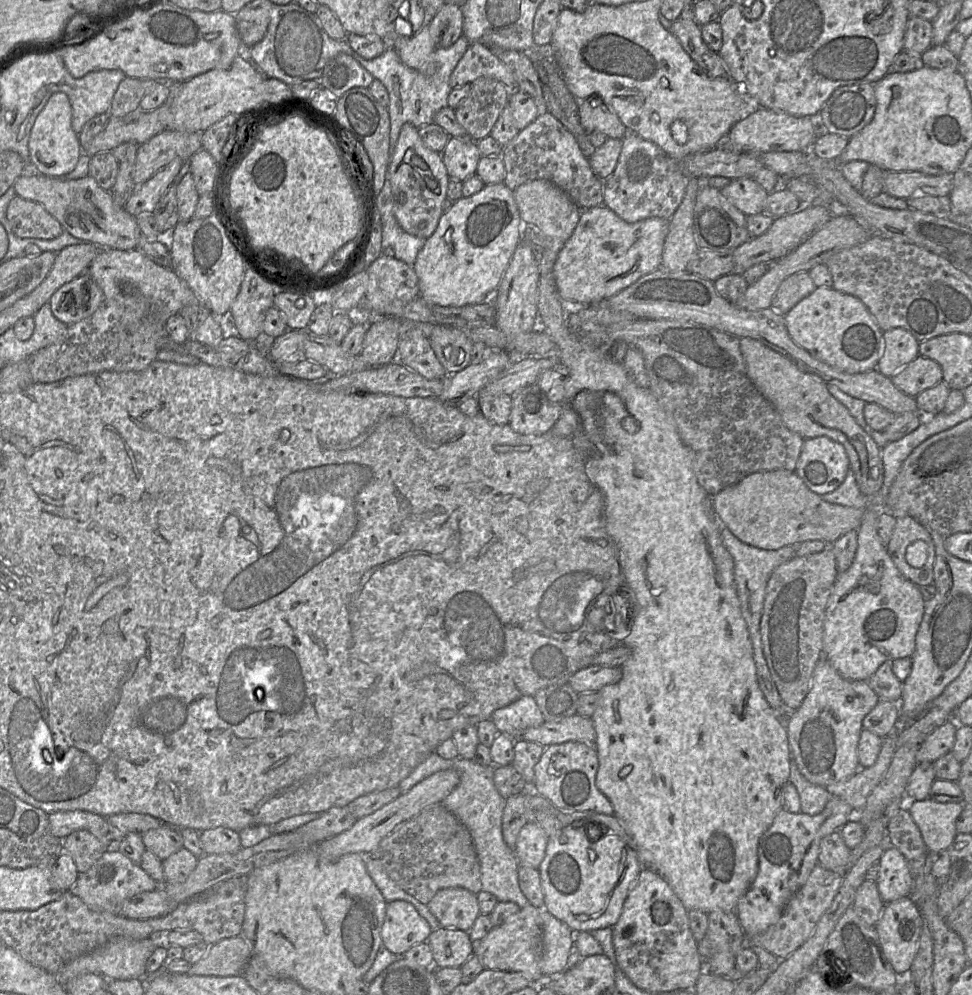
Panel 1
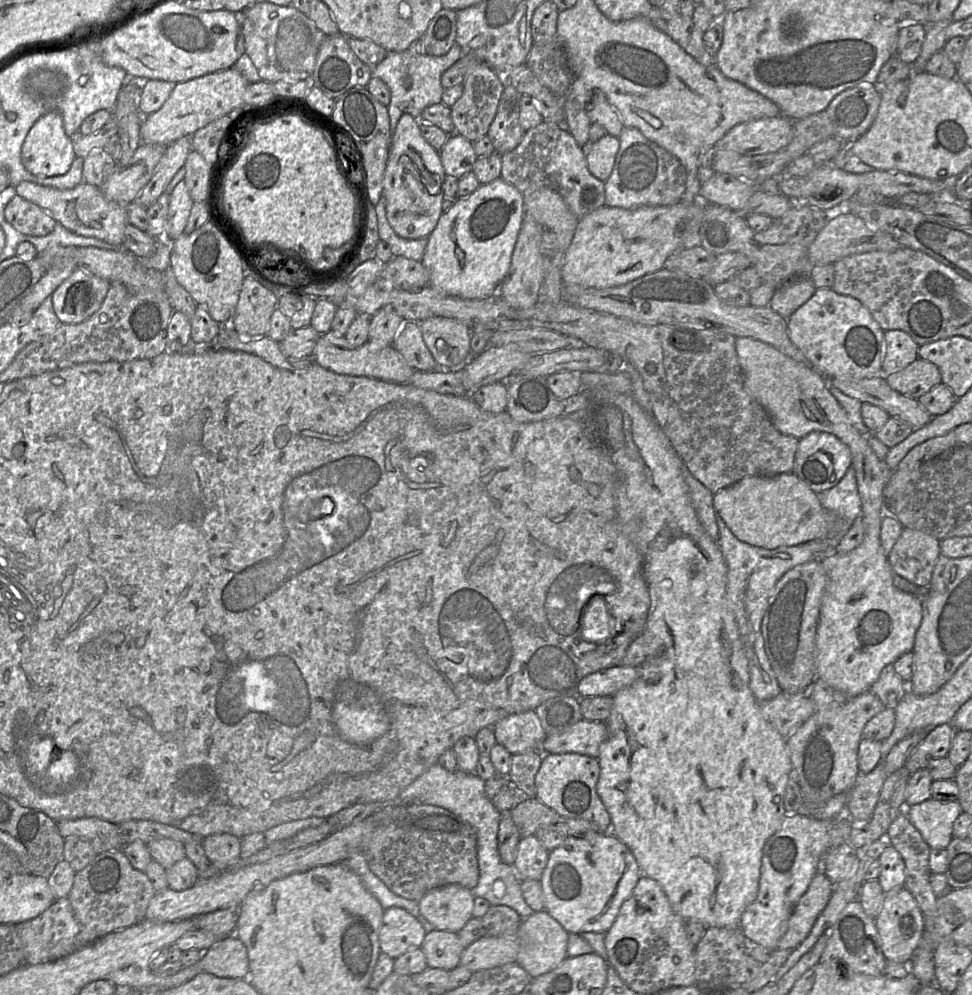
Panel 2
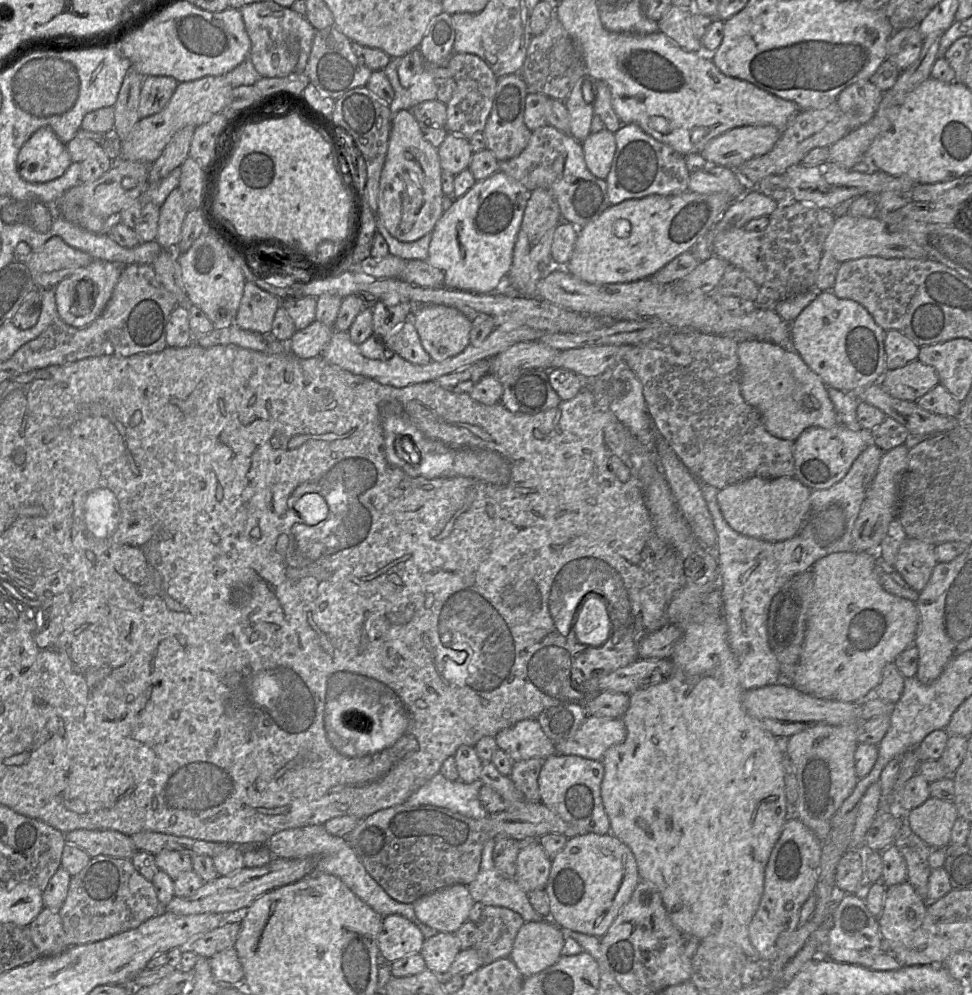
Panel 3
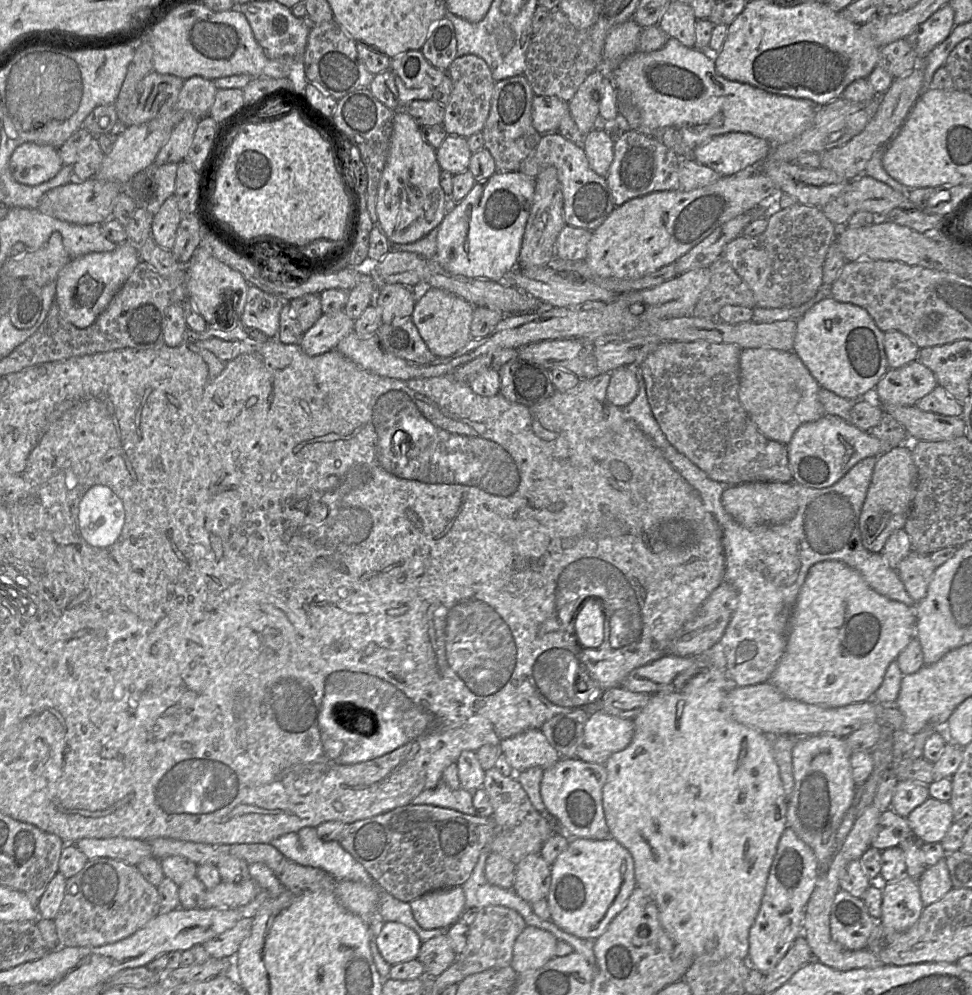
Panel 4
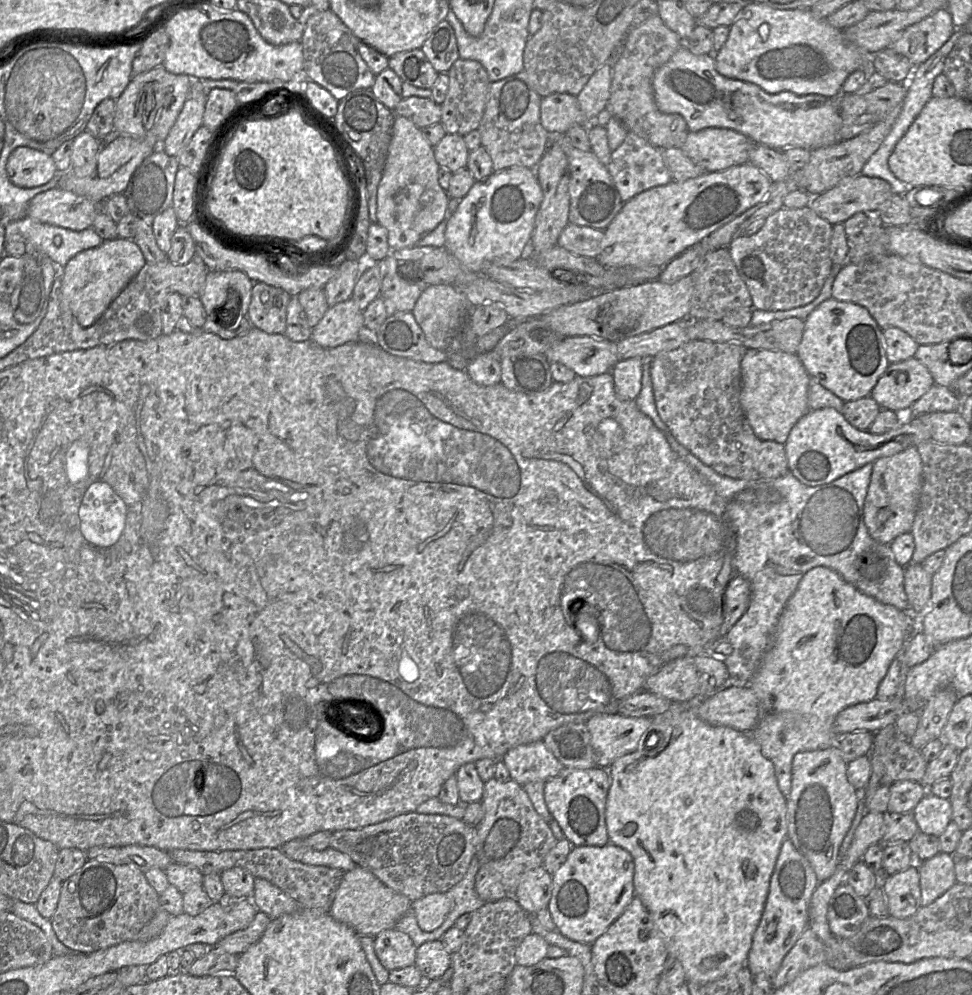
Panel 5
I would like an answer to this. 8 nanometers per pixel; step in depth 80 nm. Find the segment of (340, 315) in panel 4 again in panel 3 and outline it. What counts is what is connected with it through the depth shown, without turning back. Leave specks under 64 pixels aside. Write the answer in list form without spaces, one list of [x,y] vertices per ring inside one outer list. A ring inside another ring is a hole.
[[[315,320],[302,330],[298,330],[288,343],[289,351],[300,359],[319,356],[334,334],[334,328]]]

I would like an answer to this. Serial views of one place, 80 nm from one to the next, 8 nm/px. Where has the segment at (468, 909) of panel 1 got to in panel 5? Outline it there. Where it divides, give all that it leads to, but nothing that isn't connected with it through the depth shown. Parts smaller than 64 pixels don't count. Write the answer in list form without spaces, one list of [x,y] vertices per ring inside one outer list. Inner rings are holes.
[[[432,893],[412,901],[413,910],[419,927],[426,932],[437,929],[445,921],[452,908],[452,902],[446,893]]]

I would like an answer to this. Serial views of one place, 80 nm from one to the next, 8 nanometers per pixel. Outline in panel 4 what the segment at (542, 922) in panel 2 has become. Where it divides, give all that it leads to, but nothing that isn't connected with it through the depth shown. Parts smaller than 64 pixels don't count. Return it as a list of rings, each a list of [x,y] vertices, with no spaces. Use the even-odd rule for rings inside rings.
[[[527,925],[515,940],[512,968],[522,974],[543,967],[556,956],[558,941],[552,933]]]

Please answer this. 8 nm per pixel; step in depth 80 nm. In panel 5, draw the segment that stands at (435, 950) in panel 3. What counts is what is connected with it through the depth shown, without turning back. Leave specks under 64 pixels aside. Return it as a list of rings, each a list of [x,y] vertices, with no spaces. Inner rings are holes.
[[[440,939],[424,942],[417,947],[415,966],[424,979],[440,979],[452,965],[451,955]]]

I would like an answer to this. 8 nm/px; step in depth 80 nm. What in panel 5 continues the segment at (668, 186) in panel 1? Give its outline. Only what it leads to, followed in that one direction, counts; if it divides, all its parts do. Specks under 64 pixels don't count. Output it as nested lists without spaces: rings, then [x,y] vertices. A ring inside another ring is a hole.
[[[628,132],[623,143],[612,151],[607,167],[623,203],[646,190],[664,186],[672,181],[671,174],[663,159],[662,149],[632,132]]]

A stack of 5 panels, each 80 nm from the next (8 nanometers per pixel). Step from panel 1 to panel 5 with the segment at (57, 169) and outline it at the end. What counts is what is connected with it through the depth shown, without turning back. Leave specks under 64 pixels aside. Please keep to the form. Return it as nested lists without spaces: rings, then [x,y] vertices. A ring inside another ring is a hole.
[[[27,146],[12,151],[6,171],[10,181],[22,188],[41,186],[59,174],[52,154]]]

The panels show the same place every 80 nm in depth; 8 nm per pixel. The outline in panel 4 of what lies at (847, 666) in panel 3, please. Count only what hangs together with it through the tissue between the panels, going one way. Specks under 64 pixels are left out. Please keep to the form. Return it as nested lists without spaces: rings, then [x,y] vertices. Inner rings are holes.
[[[840,561],[818,562],[810,568],[799,590],[784,652],[768,682],[787,698],[829,708],[870,700],[889,664],[915,637],[915,623],[914,607],[877,593],[856,570]]]

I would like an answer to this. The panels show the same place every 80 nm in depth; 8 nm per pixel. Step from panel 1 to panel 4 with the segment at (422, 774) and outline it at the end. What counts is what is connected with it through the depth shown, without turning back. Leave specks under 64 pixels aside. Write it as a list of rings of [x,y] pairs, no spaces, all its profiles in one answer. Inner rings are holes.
[[[440,782],[435,788],[422,791],[411,801],[411,804],[433,805],[456,810],[463,814],[475,815],[472,798],[473,792],[461,787],[454,790]],[[488,847],[481,850],[470,877],[461,885],[465,895],[466,909],[504,906],[518,912],[526,925],[544,930],[542,927],[543,919],[533,912],[531,905],[519,897],[513,888],[501,888],[486,880],[484,868],[489,854]]]

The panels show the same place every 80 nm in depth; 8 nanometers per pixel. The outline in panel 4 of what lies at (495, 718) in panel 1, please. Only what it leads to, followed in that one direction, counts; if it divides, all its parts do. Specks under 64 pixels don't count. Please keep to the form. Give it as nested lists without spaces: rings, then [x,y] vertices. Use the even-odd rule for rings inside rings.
[[[529,729],[504,739],[499,747],[514,774],[531,767],[540,767],[544,770],[560,759],[558,752],[550,745],[540,729]]]

